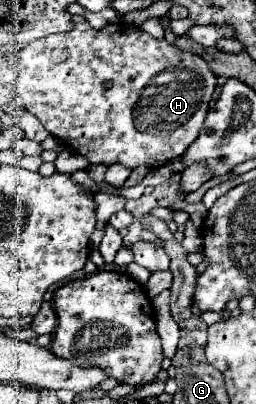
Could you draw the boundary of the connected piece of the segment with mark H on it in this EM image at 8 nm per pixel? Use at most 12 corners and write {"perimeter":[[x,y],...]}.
{"perimeter":[[128,23],[28,43],[16,99],[90,163],[202,131],[208,63]]}

